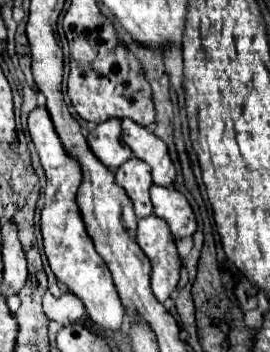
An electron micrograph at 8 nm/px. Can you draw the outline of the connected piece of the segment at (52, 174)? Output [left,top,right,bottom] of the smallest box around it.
[29,107,125,329]

